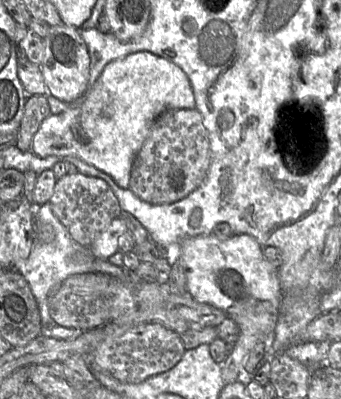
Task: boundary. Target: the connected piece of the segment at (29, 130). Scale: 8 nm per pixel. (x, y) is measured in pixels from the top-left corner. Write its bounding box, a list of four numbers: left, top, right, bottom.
[16,94,51,151]

